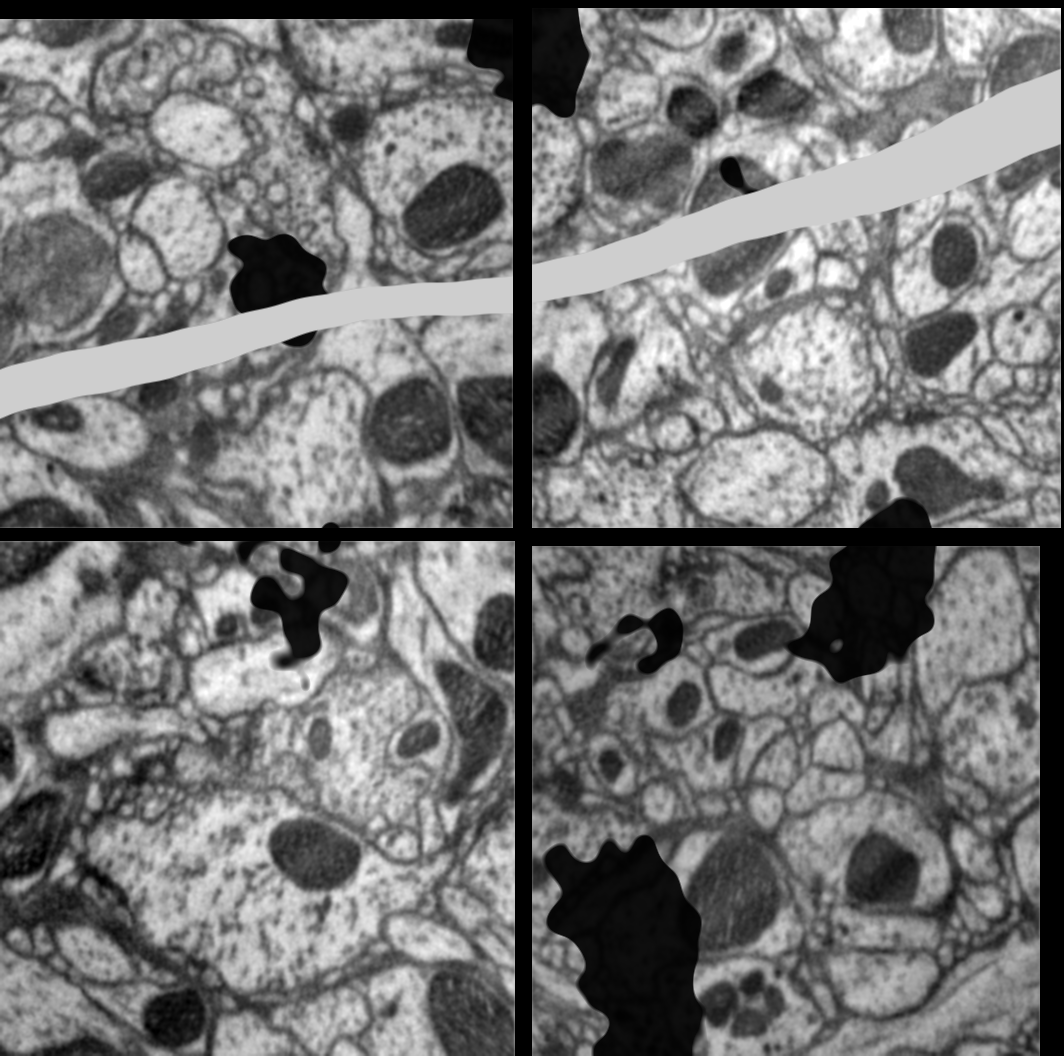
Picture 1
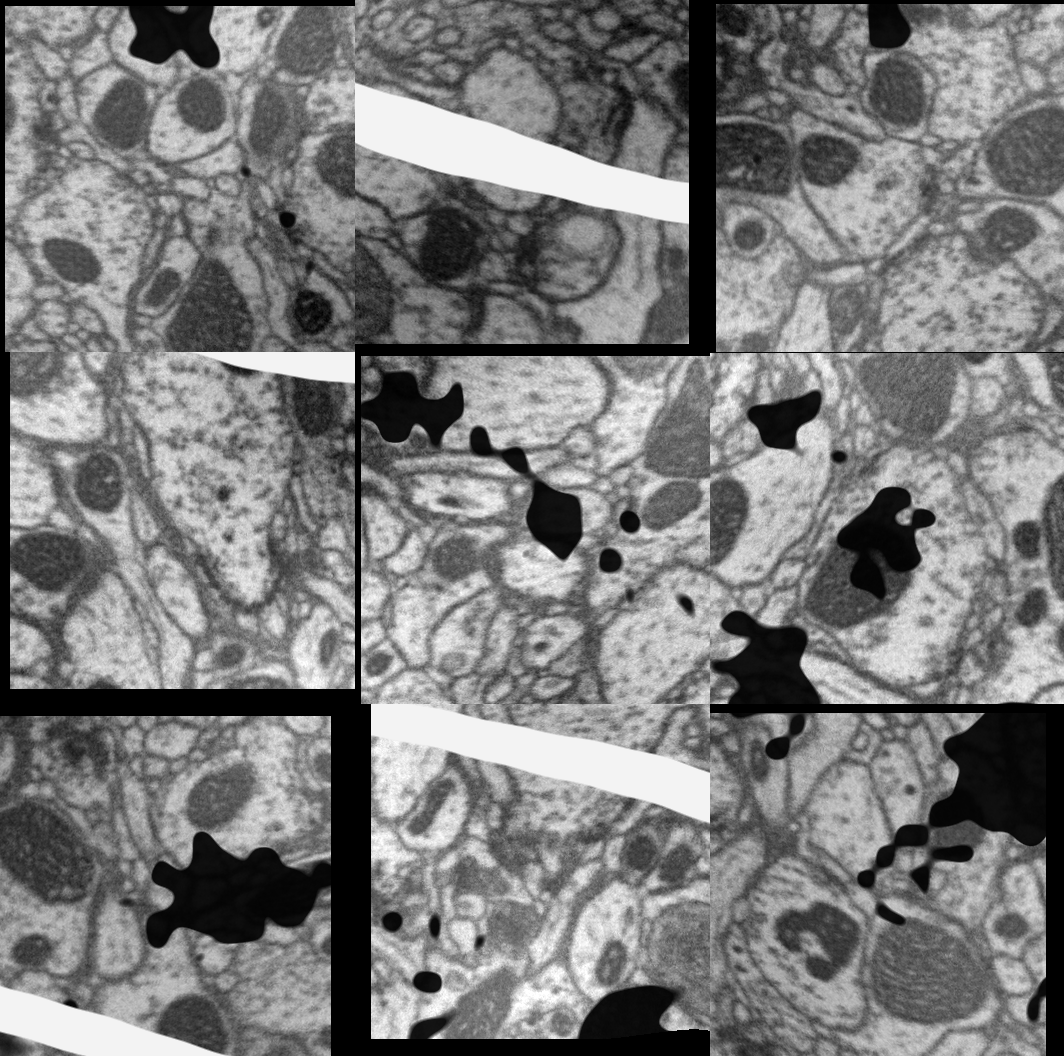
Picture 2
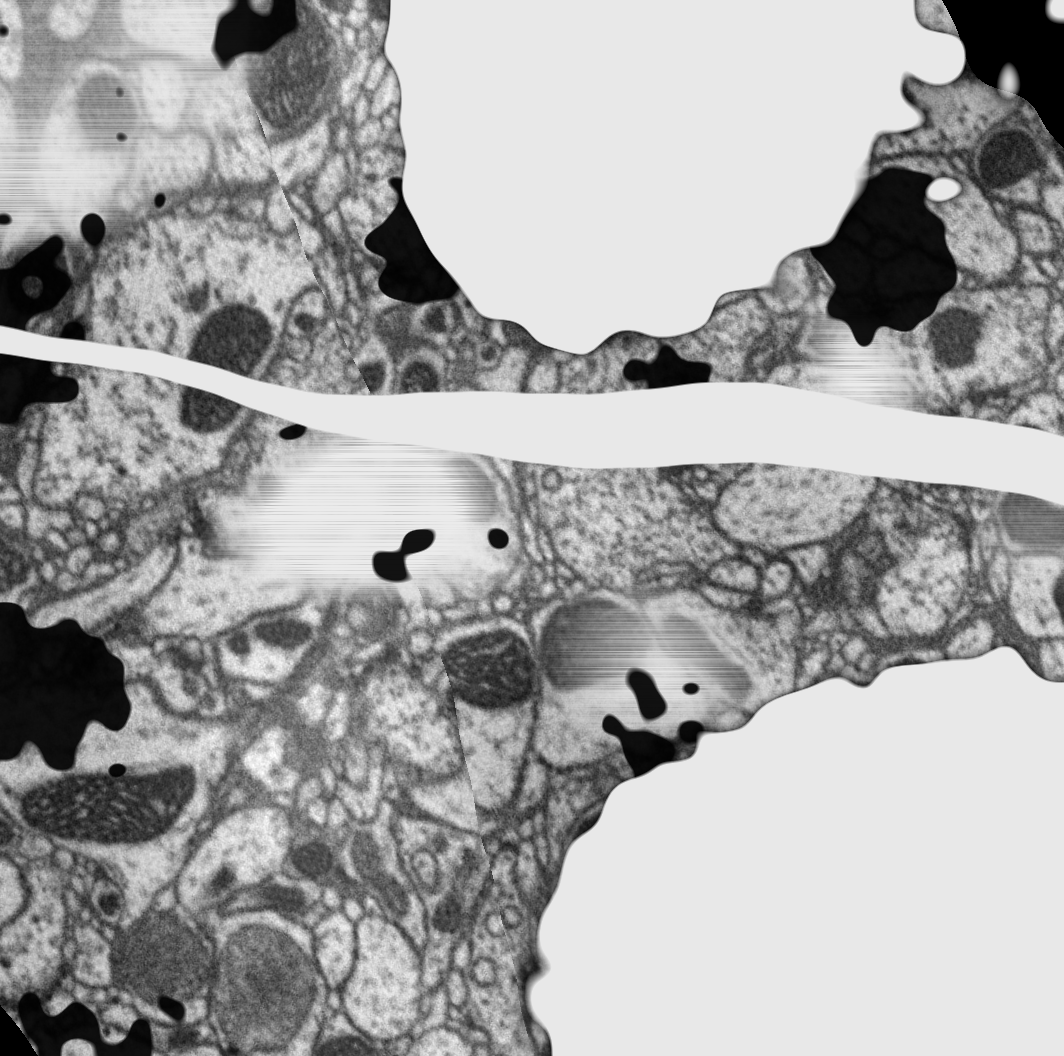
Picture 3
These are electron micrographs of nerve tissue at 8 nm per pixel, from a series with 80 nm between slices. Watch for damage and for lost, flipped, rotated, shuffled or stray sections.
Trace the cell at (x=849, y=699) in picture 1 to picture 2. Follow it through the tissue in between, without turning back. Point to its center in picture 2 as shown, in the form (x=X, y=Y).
(x=411, y=556)

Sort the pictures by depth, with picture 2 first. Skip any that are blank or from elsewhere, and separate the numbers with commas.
2, 1, 3

